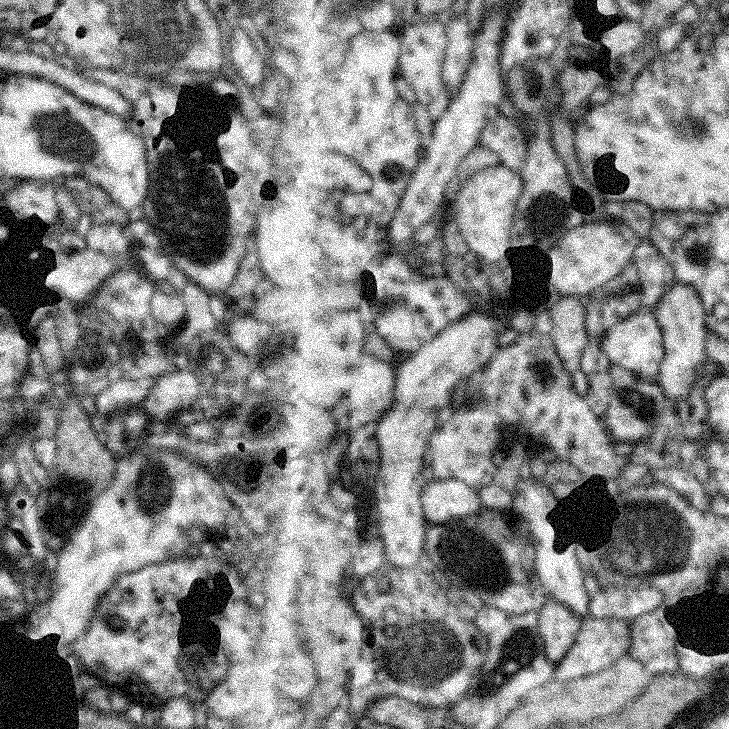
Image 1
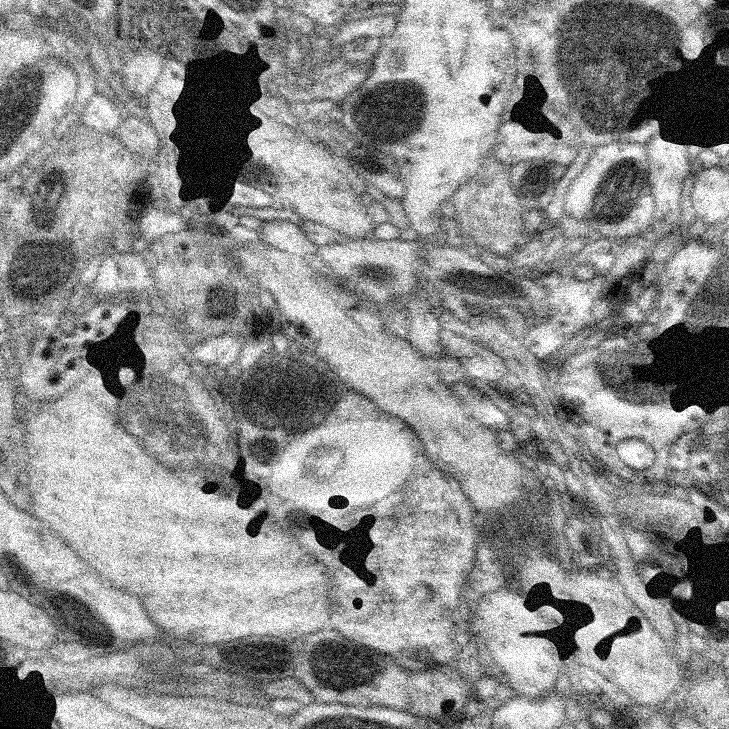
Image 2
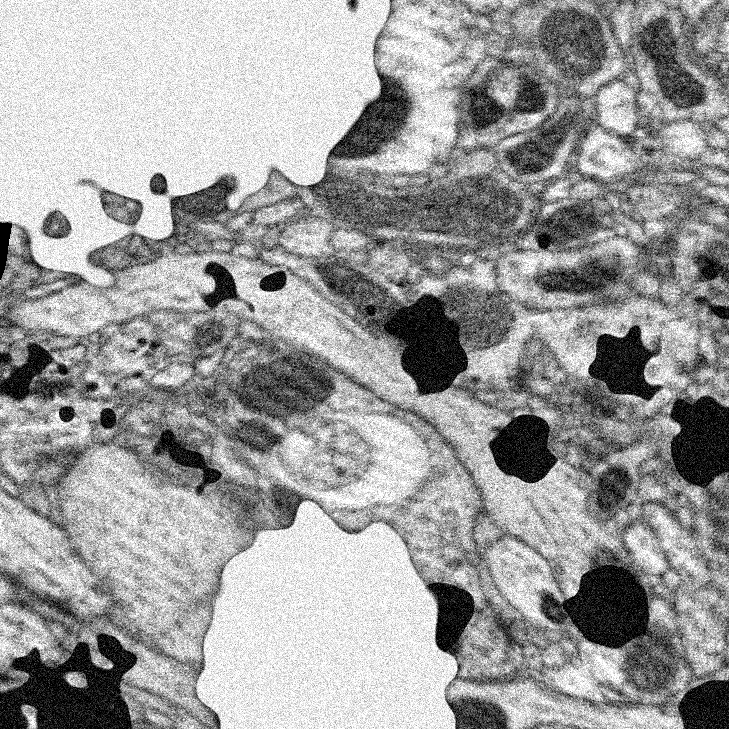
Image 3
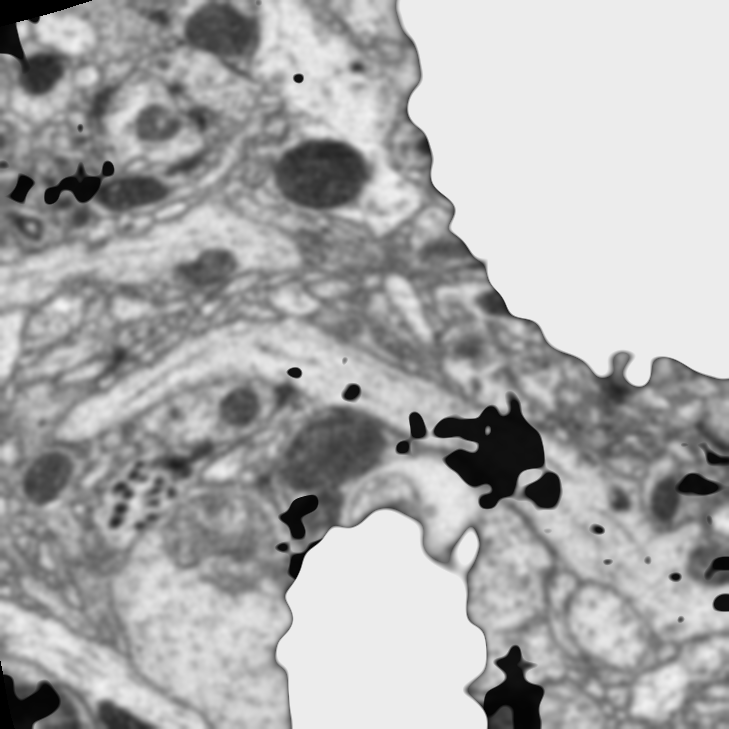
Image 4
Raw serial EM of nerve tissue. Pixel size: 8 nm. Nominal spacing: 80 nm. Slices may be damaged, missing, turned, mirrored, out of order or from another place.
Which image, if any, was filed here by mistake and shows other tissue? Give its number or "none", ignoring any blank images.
1

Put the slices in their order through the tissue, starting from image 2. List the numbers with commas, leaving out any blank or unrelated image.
2, 4, 3

